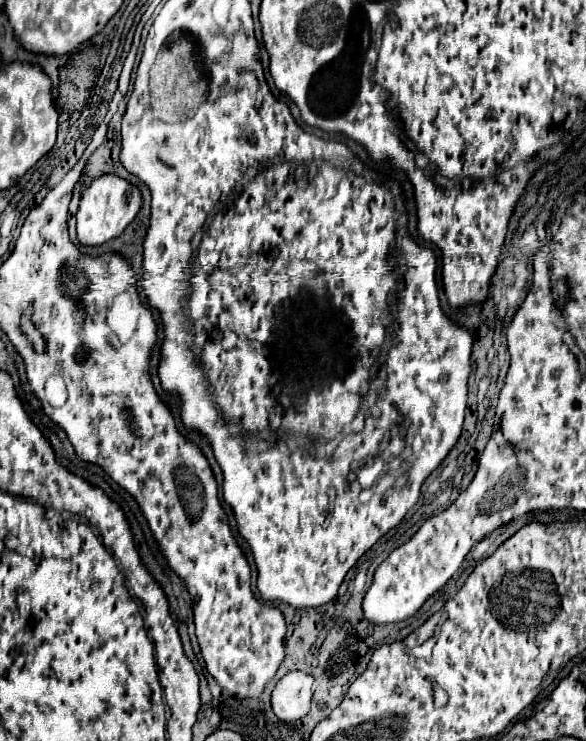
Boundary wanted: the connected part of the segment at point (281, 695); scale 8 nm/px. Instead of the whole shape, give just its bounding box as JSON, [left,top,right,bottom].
[271,670,315,722]

